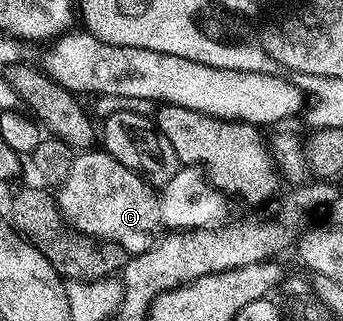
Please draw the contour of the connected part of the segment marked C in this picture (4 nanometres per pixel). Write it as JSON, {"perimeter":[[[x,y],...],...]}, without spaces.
{"perimeter":[[[104,149],[80,152],[71,165],[71,173],[67,173],[67,181],[56,188],[55,198],[70,227],[119,245],[130,256],[151,249],[163,237],[158,192],[144,175],[119,165]]]}

